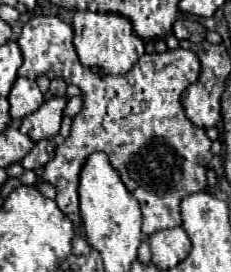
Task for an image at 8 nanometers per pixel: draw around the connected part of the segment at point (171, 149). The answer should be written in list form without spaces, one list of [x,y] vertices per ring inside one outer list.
[[[57,16],[31,18],[17,40],[23,64],[19,76],[35,80],[47,76],[61,78],[65,84],[75,84],[83,92],[81,112],[73,116],[69,138],[57,146],[55,158],[45,166],[41,178],[55,186],[55,202],[75,224],[73,254],[89,254],[91,246],[85,238],[79,214],[79,174],[93,152],[105,152],[111,166],[119,172],[125,188],[137,198],[143,212],[143,234],[153,234],[163,228],[181,226],[181,200],[189,194],[207,190],[207,166],[213,158],[211,140],[205,130],[187,120],[181,94],[199,78],[199,58],[191,50],[167,50],[163,54],[143,54],[133,70],[125,76],[103,78],[91,68],[85,68],[73,48],[73,28]]]

